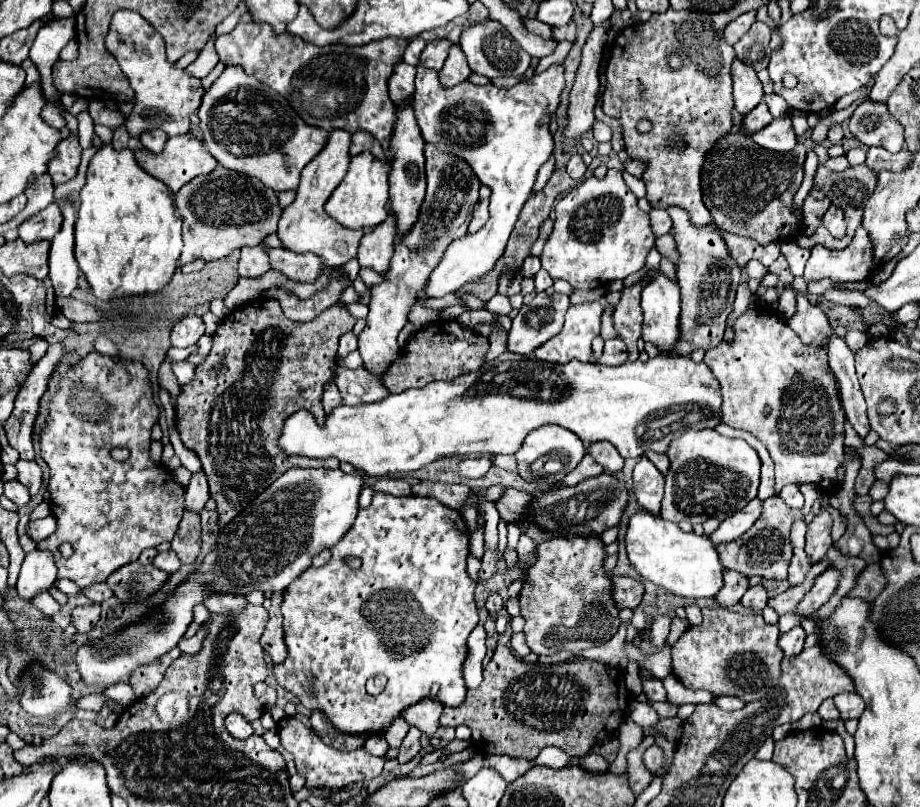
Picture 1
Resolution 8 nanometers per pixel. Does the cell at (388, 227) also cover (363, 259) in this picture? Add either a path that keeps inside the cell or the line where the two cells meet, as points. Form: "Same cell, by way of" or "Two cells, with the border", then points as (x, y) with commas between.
Same cell, by way of (381, 246)

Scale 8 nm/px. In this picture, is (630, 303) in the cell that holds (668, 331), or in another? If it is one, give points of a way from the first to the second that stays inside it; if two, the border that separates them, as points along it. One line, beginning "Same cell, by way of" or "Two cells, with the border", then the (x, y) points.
Two cells, with the border (642, 338), (643, 311), (640, 305), (640, 297), (643, 286), (645, 285), (644, 279)

